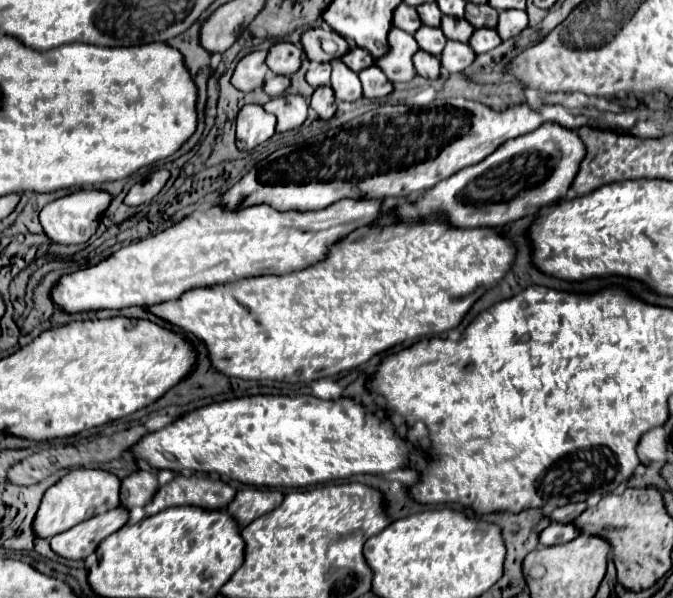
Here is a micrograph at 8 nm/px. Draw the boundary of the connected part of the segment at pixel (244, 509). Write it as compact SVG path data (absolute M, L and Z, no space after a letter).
M244 487L236 493L228 511L234 515L240 527L250 525L254 519L270 513L284 501L284 493L278 489L258 489L258 487Z

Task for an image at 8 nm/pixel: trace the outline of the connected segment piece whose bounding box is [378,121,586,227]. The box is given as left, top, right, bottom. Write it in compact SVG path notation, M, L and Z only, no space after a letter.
M546 121L536 131L502 143L496 153L488 155L480 165L470 165L468 169L448 177L448 181L432 187L414 203L402 203L396 213L380 217L378 225L388 225L400 219L416 221L444 211L448 219L460 227L502 227L538 213L540 207L564 199L584 157L586 145L576 129Z

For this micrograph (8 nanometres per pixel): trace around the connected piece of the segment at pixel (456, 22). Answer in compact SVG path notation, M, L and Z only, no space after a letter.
M444 15L442 17L442 25L440 29L444 31L444 35L452 41L460 41L460 43L468 43L472 33L476 31L466 19L456 19L456 17L448 17Z

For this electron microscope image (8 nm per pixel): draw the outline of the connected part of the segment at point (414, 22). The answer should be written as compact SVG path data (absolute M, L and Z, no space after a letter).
M402 3L402 5L394 11L394 27L402 29L402 31L406 31L406 33L410 33L410 35L414 35L414 33L422 27L422 21L420 21L418 11L416 11L414 7Z

